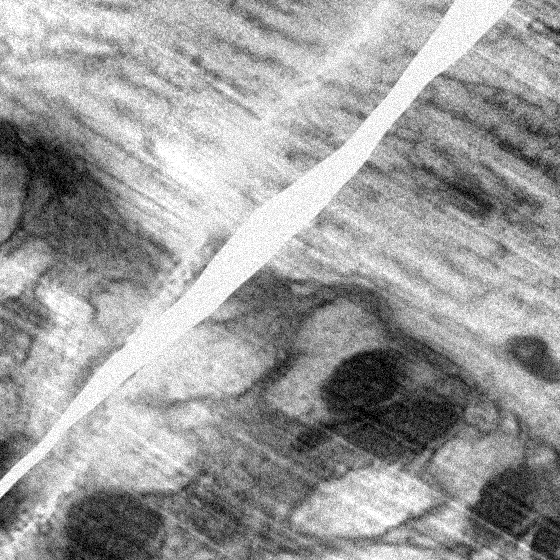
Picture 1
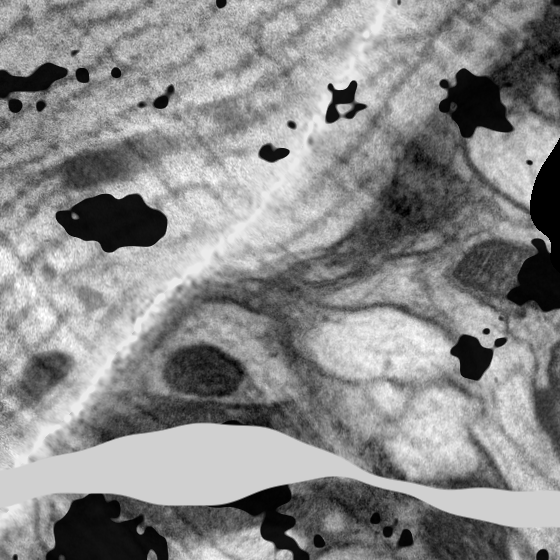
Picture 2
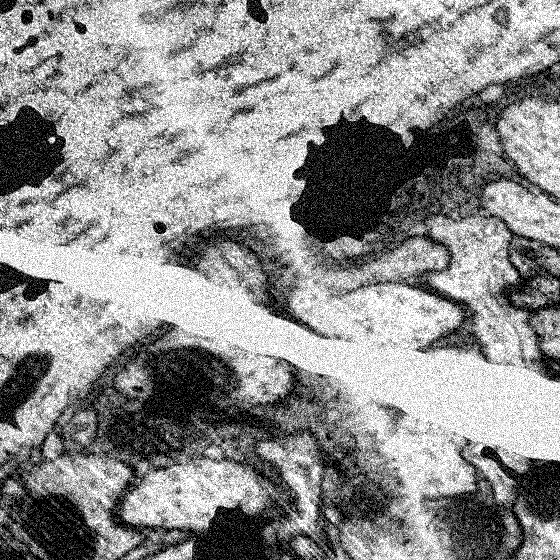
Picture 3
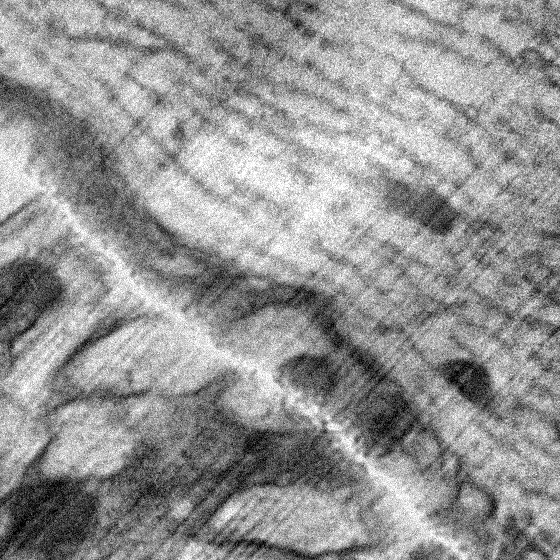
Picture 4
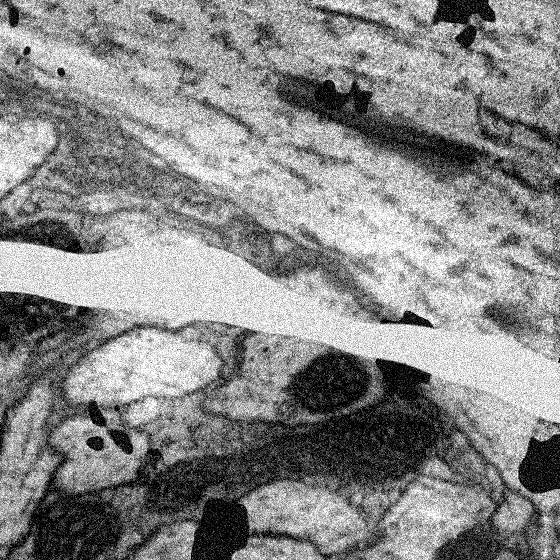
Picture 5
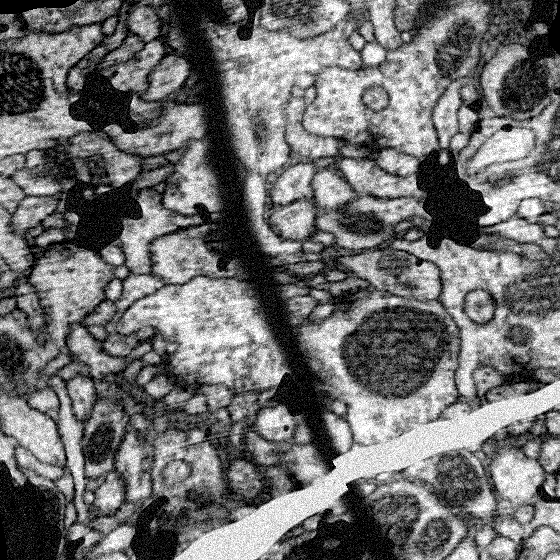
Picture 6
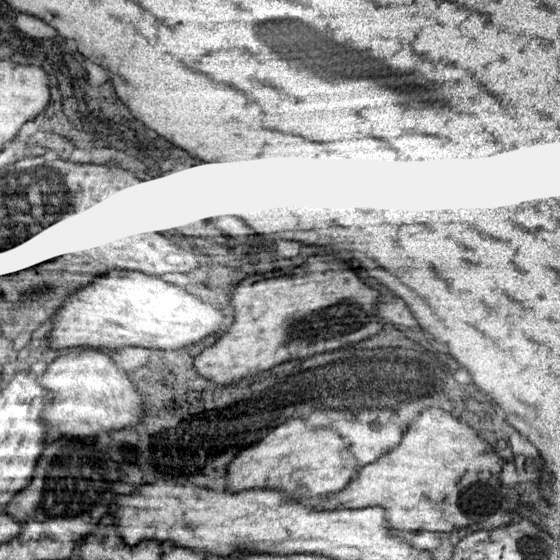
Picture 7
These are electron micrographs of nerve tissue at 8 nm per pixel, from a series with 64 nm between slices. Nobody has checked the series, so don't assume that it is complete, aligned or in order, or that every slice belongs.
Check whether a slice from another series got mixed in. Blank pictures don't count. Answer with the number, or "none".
6

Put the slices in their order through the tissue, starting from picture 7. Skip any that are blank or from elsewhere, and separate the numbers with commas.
7, 5, 2, 4, 1, 3

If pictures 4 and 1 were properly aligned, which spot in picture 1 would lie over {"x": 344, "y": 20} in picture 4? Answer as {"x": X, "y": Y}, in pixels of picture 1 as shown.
{"x": 306, "y": 16}

